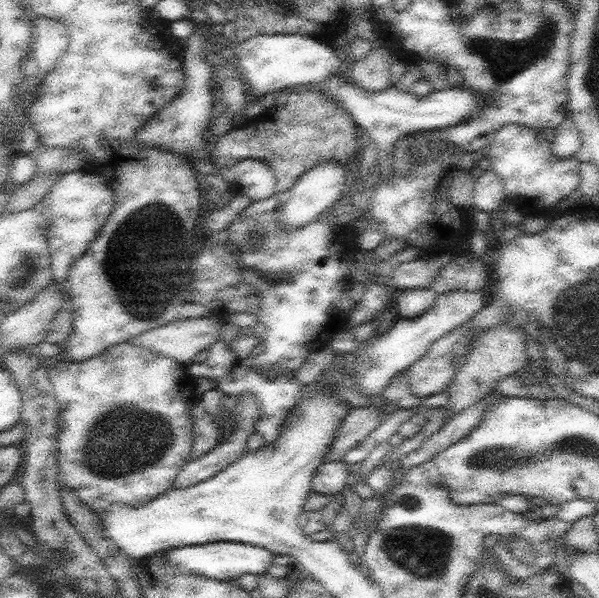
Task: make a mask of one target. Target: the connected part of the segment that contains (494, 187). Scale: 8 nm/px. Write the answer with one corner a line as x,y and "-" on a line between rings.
485,165
484,174
476,180
472,207
491,213
492,210
498,209
498,206
504,202
505,198
508,198
508,196
503,181

